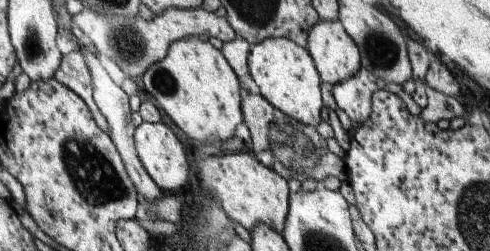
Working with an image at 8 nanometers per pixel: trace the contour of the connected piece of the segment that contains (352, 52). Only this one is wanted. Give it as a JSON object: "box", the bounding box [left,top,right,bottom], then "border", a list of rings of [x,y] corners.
{"box":[306,19,360,86],"border":[[[339,19],[318,21],[318,24],[312,26],[307,41],[306,50],[313,58],[322,81],[334,86],[334,84],[352,78],[360,70],[360,49],[356,46],[352,37],[344,30],[344,26],[342,26]]]}

